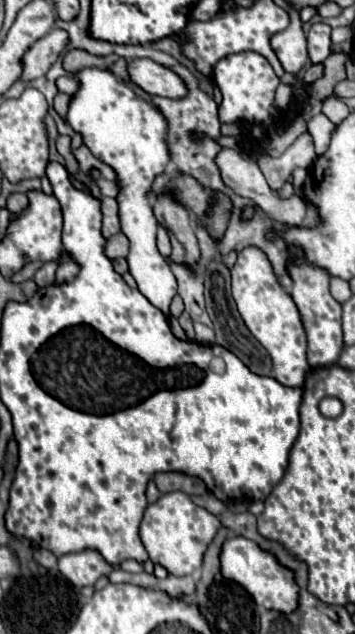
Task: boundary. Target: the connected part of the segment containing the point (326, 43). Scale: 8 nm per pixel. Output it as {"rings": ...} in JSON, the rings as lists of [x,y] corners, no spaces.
{"rings":[[[313,23],[307,33],[307,49],[311,63],[323,63],[331,53],[331,27],[325,23]]]}

